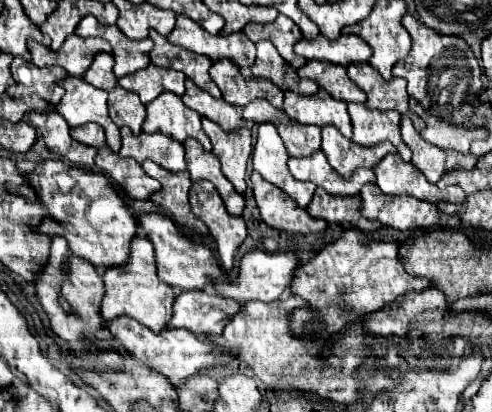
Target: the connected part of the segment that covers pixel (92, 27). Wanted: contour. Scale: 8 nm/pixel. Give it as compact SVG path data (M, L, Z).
M94 16L82 18L74 32L76 32L76 36L82 36L82 38L98 36L112 44L116 78L124 76L124 74L134 74L150 64L150 58L148 58L150 48L152 48L150 40L140 40L140 42L130 40L130 38L122 36L122 32L116 26L98 24L98 20L94 20Z

